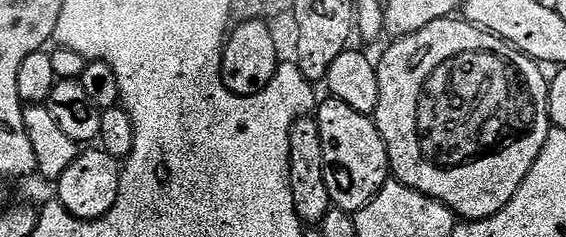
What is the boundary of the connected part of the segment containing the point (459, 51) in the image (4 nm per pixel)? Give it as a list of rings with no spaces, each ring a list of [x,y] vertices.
[[[452,22],[436,29],[441,31],[433,30],[433,35],[417,51],[408,55],[409,40],[400,37],[378,59],[380,96],[374,122],[388,150],[388,166],[395,182],[437,199],[461,220],[489,219],[518,193],[546,145],[550,130],[550,83],[535,59],[466,22]]]

